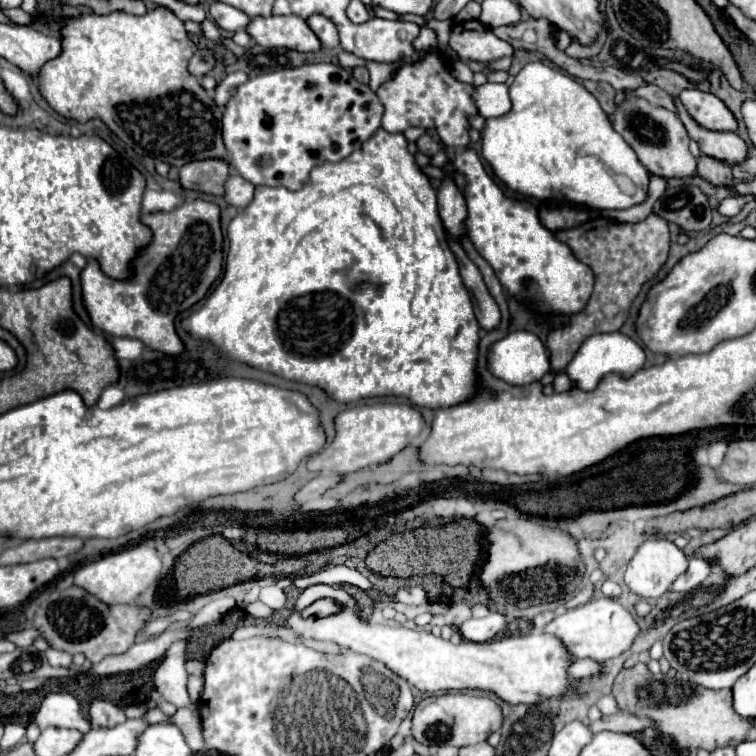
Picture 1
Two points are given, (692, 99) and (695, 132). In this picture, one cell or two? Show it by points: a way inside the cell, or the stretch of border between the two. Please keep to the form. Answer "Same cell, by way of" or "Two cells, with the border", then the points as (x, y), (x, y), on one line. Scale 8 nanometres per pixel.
Two cells, with the border (678, 97), (690, 113), (690, 116), (701, 127), (713, 131), (735, 132)

